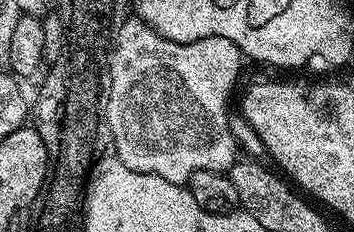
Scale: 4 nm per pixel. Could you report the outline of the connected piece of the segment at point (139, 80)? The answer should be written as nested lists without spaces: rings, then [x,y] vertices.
[[[140,18],[122,20],[109,57],[109,91],[105,101],[116,159],[131,170],[182,186],[188,185],[189,179],[201,170],[228,173],[239,159],[237,140],[229,125],[229,99],[241,76],[241,60],[241,48],[222,36],[180,44],[163,39]]]

